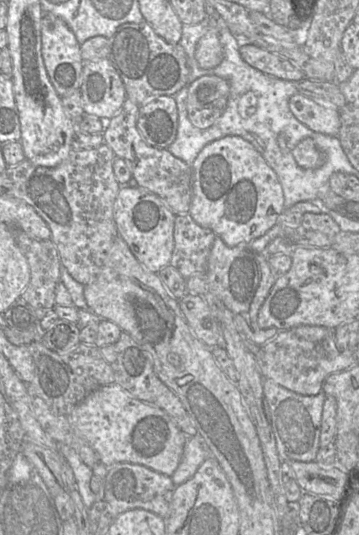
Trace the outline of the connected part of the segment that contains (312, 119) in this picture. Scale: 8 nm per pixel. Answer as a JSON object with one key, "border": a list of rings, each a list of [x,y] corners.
{"border":[[[295,94],[289,99],[295,118],[314,132],[337,137],[340,129],[339,109],[322,101]]]}

